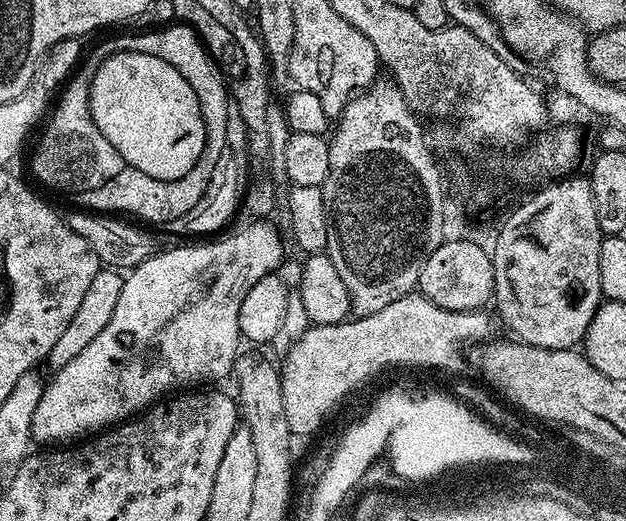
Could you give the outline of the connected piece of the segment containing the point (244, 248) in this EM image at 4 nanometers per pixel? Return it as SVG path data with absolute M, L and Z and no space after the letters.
M253 219L245 228L240 228L237 232L232 232L229 236L221 235L219 238L209 239L209 244L184 244L181 248L168 248L157 251L156 255L146 258L136 268L131 269L124 276L122 295L118 297L118 306L114 306L114 314L110 322L106 322L106 330L78 354L71 362L66 362L66 366L55 369L56 376L44 385L44 393L38 402L38 410L34 410L34 420L32 422L32 438L37 445L52 446L55 440L60 442L80 442L93 434L99 434L115 425L123 424L124 421L133 419L153 404L165 399L166 394L175 393L177 390L192 390L197 386L208 386L211 380L220 380L224 375L231 373L235 366L238 353L241 351L242 337L238 326L238 310L242 310L242 298L250 294L250 290L262 278L273 275L277 271L276 267L280 264L280 259L284 256L284 244L280 241L282 232L275 223L267 219Z

